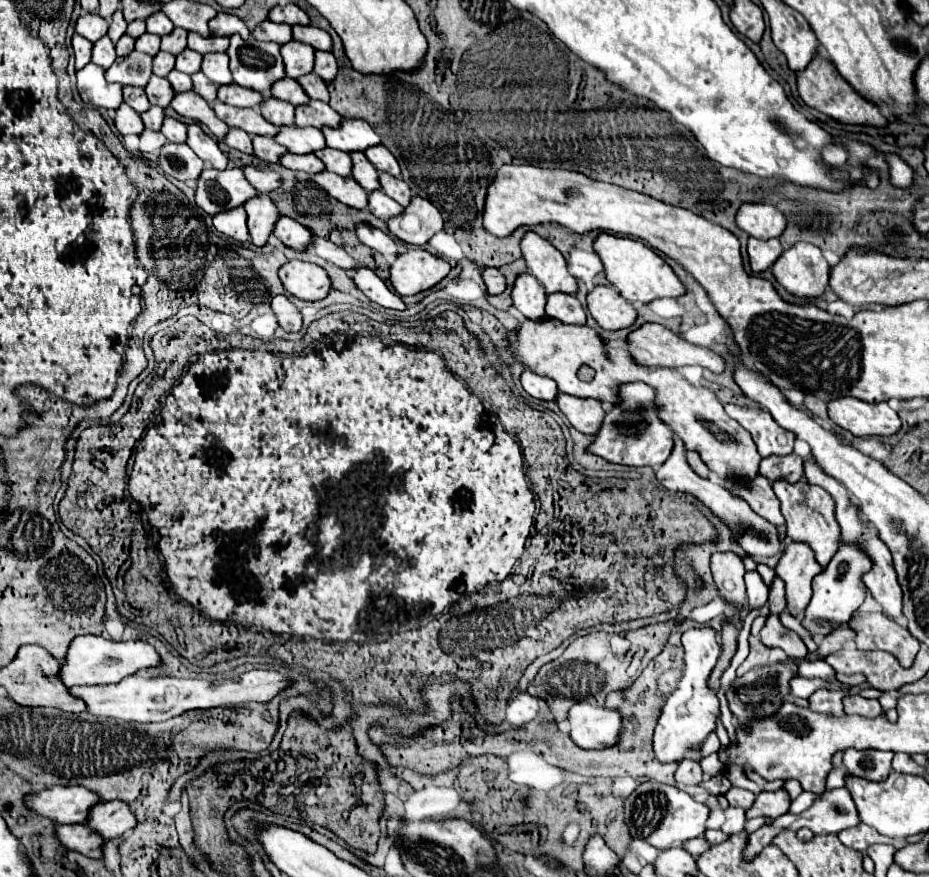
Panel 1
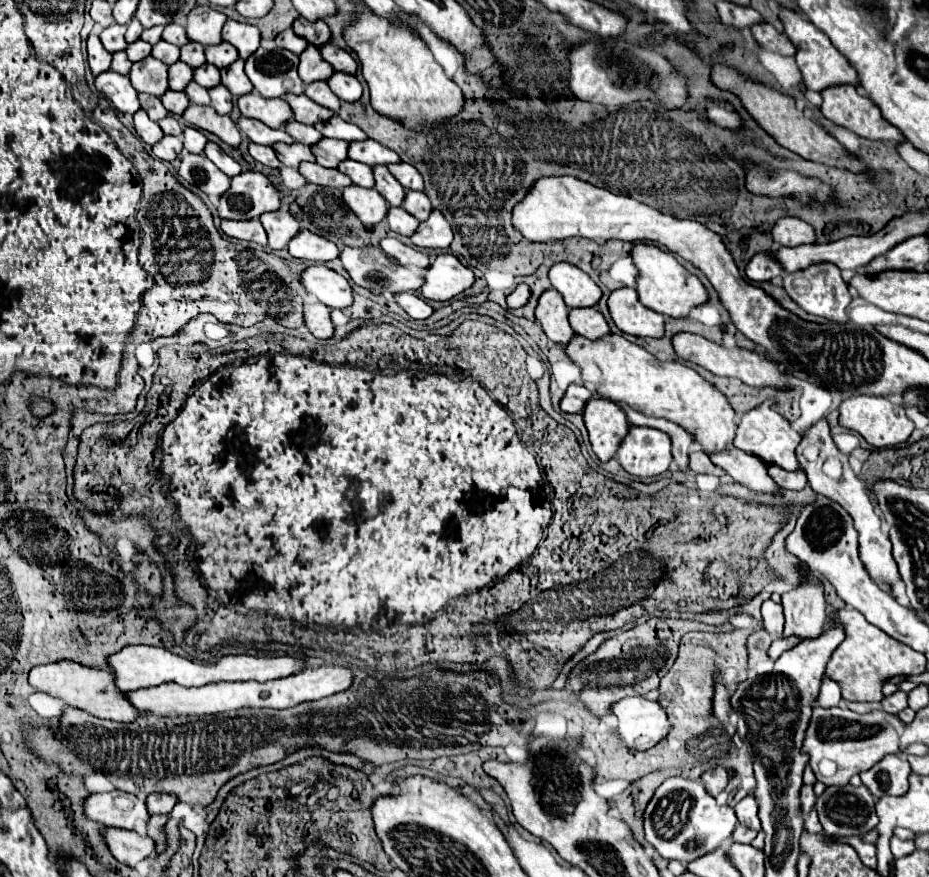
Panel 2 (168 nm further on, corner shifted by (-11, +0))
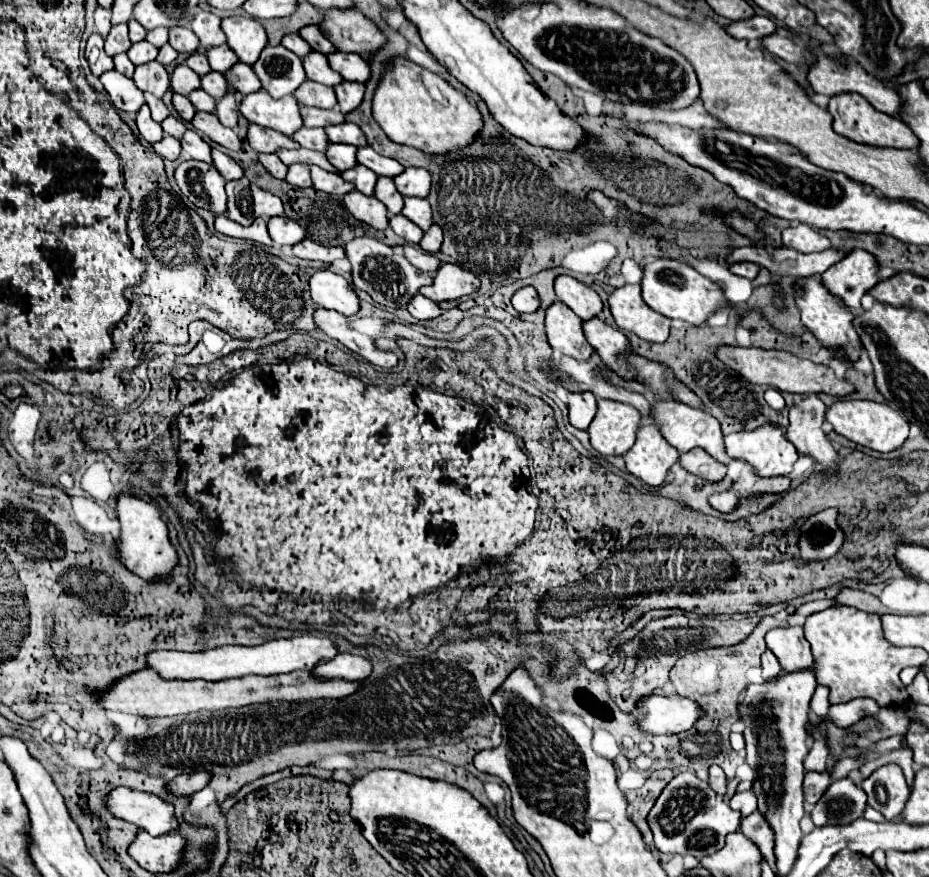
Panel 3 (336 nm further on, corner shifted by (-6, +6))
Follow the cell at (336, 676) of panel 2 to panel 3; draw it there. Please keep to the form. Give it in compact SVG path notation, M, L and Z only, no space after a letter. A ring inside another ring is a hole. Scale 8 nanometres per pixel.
M338 654L326 664L312 670L320 678L344 678L344 680L364 680L372 674L372 662L356 654Z

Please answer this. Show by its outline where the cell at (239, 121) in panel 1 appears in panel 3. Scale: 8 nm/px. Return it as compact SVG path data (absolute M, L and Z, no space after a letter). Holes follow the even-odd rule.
M250 124L250 128L248 128L248 144L256 152L264 152L264 154L274 154L280 148L286 148L286 150L298 148L298 144L292 138L288 138L288 136L284 136L280 132L262 128L258 124Z

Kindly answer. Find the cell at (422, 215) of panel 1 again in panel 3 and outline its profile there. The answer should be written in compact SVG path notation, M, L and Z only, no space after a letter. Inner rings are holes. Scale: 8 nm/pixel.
M432 224L432 228L424 234L422 242L420 242L420 248L426 250L426 252L438 252L442 246L442 230L438 224Z

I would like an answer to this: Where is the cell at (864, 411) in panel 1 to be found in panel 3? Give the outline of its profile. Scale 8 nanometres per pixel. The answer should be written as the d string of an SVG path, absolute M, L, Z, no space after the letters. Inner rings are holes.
M842 398L826 412L826 420L832 424L836 434L876 452L892 452L900 448L908 436L908 420L900 412L896 412L888 404L878 404L870 400Z

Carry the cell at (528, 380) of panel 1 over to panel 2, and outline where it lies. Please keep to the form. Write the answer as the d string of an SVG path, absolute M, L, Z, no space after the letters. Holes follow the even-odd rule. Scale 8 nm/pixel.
M569 384L563 398L561 398L561 410L563 412L581 412L583 404L591 398L593 394L579 384Z

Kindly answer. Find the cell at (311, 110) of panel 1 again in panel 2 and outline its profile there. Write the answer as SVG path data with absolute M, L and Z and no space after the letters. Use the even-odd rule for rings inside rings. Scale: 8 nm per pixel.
M335 114L333 118L329 118L329 122L317 122L315 126L323 136L327 138L339 138L345 142L353 142L353 140L365 140L367 134L361 132L357 126L345 122L339 118L339 114Z

